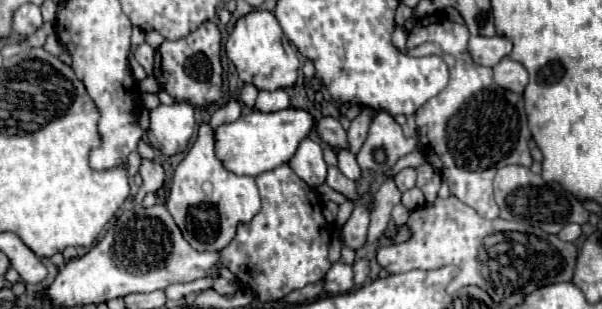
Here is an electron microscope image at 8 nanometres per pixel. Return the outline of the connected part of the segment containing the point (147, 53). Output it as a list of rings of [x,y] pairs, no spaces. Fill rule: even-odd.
[[[143,42],[143,44],[139,44],[139,46],[133,50],[133,56],[135,56],[135,60],[145,68],[145,72],[151,76],[154,70],[155,49],[151,48],[147,42]]]

